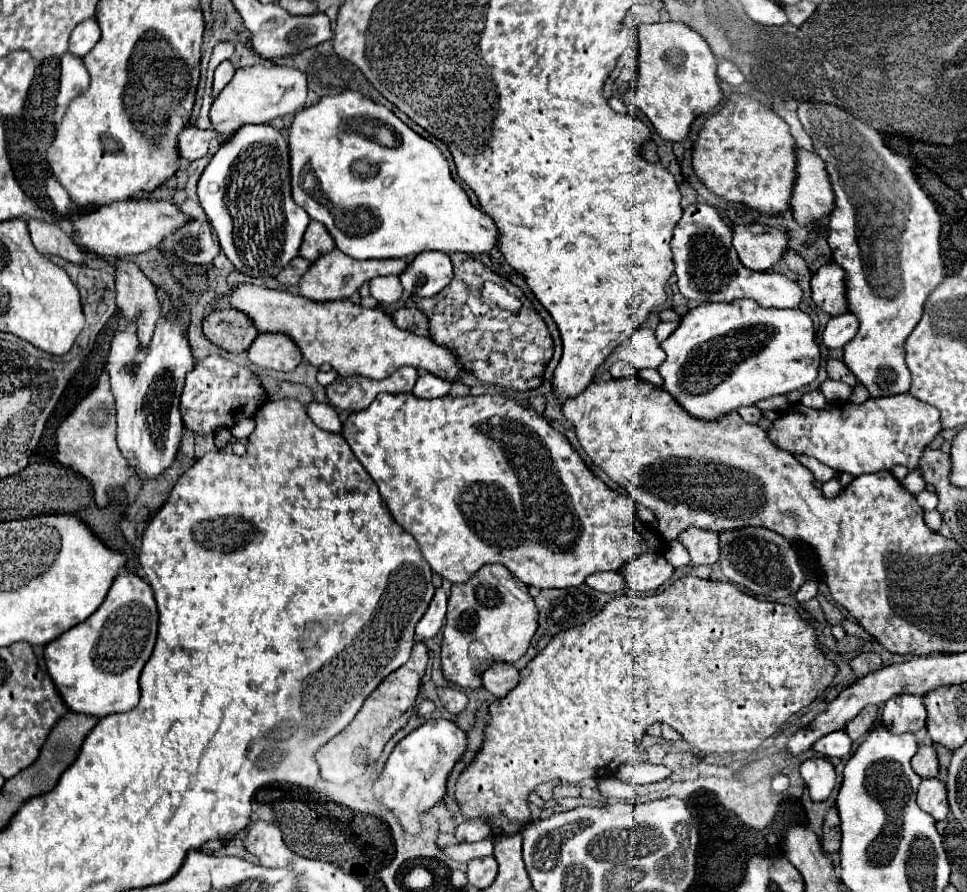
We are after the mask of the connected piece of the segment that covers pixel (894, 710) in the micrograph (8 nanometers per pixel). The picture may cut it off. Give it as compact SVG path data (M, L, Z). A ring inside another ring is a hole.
M901 693L891 697L883 707L883 723L895 733L915 733L919 727L925 725L925 717L927 711L921 695Z

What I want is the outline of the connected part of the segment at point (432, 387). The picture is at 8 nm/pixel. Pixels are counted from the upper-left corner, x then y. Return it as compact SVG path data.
M423 373L413 387L413 395L419 399L435 399L435 397L447 395L449 389L451 389L451 383L447 383L443 379L439 381L439 377L435 377L431 373Z

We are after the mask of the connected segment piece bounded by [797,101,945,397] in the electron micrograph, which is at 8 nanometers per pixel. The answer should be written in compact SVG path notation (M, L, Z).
M803 101L797 113L831 179L835 207L829 215L827 243L831 247L833 261L845 271L847 309L859 319L857 335L843 347L843 361L867 387L871 397L907 393L909 369L905 365L905 341L921 321L927 297L945 279L941 261L941 215L919 185L913 173L913 159L893 153L883 143L879 131L829 103Z

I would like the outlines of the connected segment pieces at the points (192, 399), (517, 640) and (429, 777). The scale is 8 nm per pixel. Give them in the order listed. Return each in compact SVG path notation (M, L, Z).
M211 355L197 363L187 375L181 395L183 423L195 433L215 433L221 427L233 427L239 419L255 415L257 407L263 403L263 395L265 389L249 369L239 367L229 359Z
M483 565L483 569L479 569L467 583L451 585L447 623L441 643L443 673L459 687L481 687L481 673L493 661L517 661L527 651L535 631L537 607L527 585L503 565Z
M429 719L427 723L423 723L421 727L417 727L415 731L411 731L405 739L401 739L397 743L397 747L393 749L393 753L389 755L383 773L379 775L379 779L373 785L375 797L389 807L399 821L403 823L403 827L409 833L417 833L419 831L419 815L423 815L429 807L433 807L435 803L441 801L441 797L445 795L445 781L449 771L453 769L455 761L465 753L465 733L451 721L451 719Z

